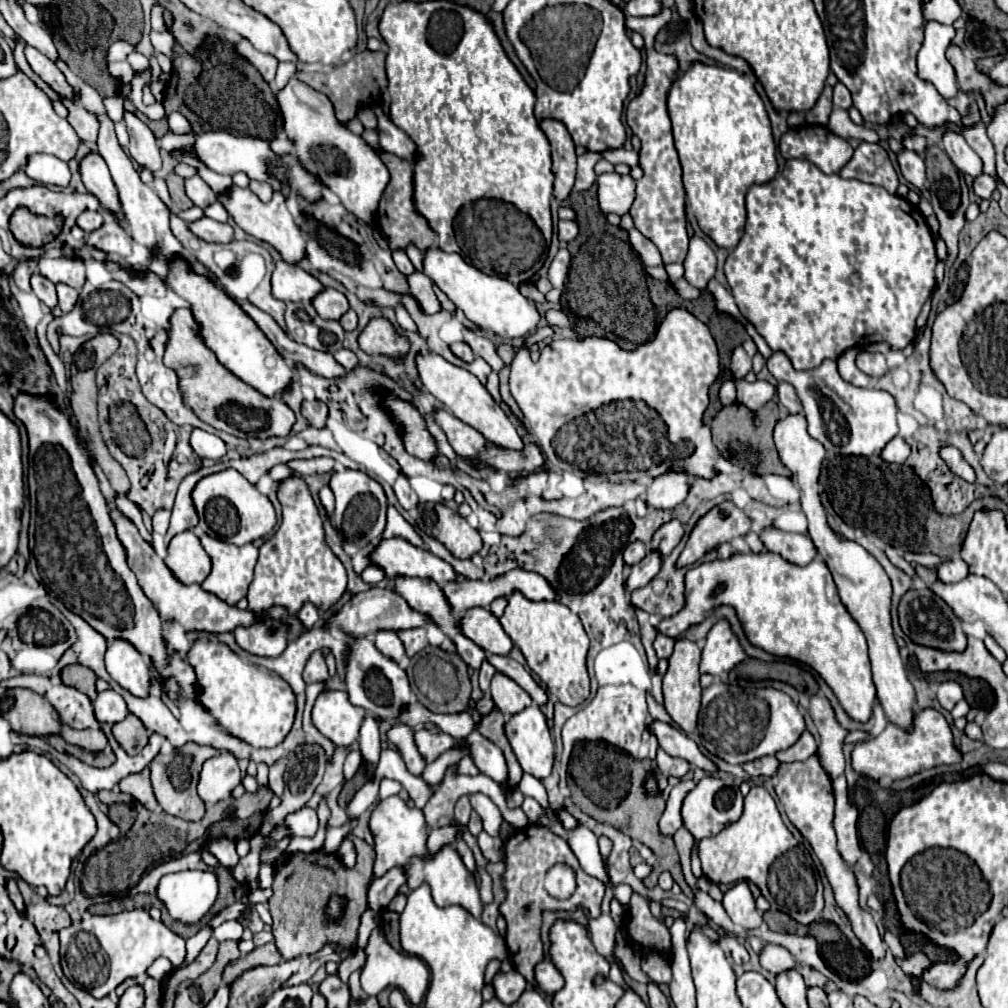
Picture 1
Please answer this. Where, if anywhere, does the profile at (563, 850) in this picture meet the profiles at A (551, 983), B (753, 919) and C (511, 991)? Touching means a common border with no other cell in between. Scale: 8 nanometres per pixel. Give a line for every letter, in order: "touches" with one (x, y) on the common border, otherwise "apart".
A: touches (536, 980)
B: apart
C: touches (522, 975)

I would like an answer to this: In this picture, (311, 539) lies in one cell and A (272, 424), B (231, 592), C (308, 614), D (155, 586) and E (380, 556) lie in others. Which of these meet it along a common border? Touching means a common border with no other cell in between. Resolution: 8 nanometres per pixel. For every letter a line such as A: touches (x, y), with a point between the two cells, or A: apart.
A: apart
B: touches (253, 573)
C: touches (305, 603)
D: touches (253, 612)
E: apart

